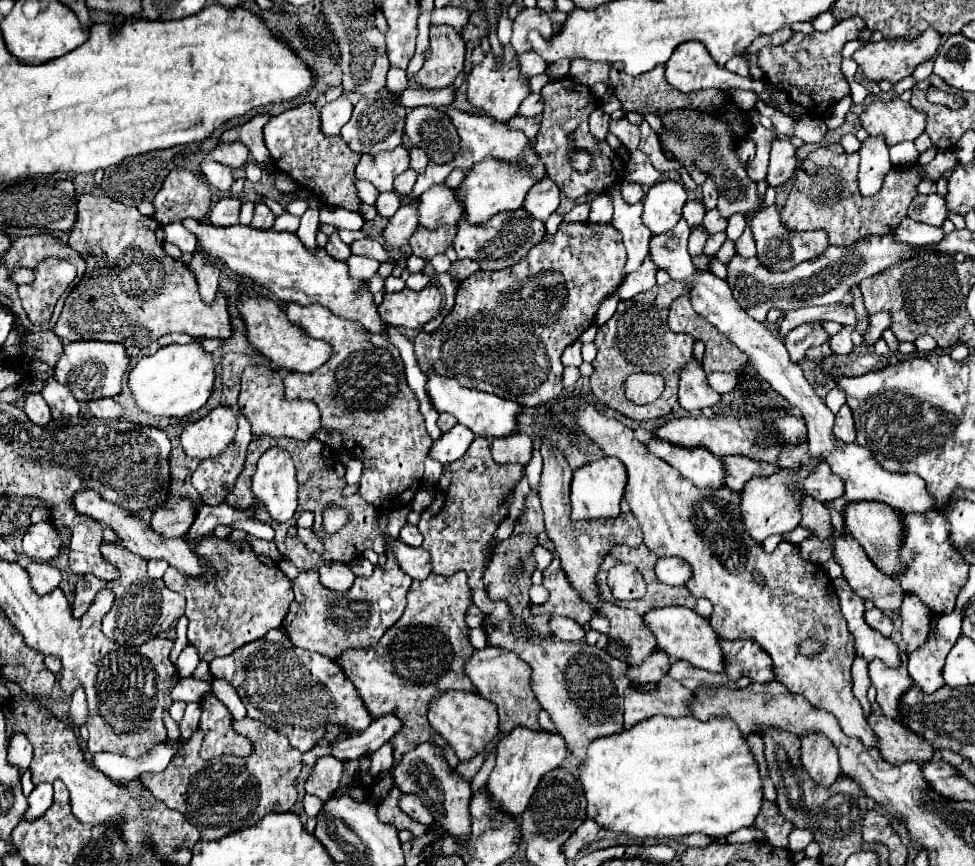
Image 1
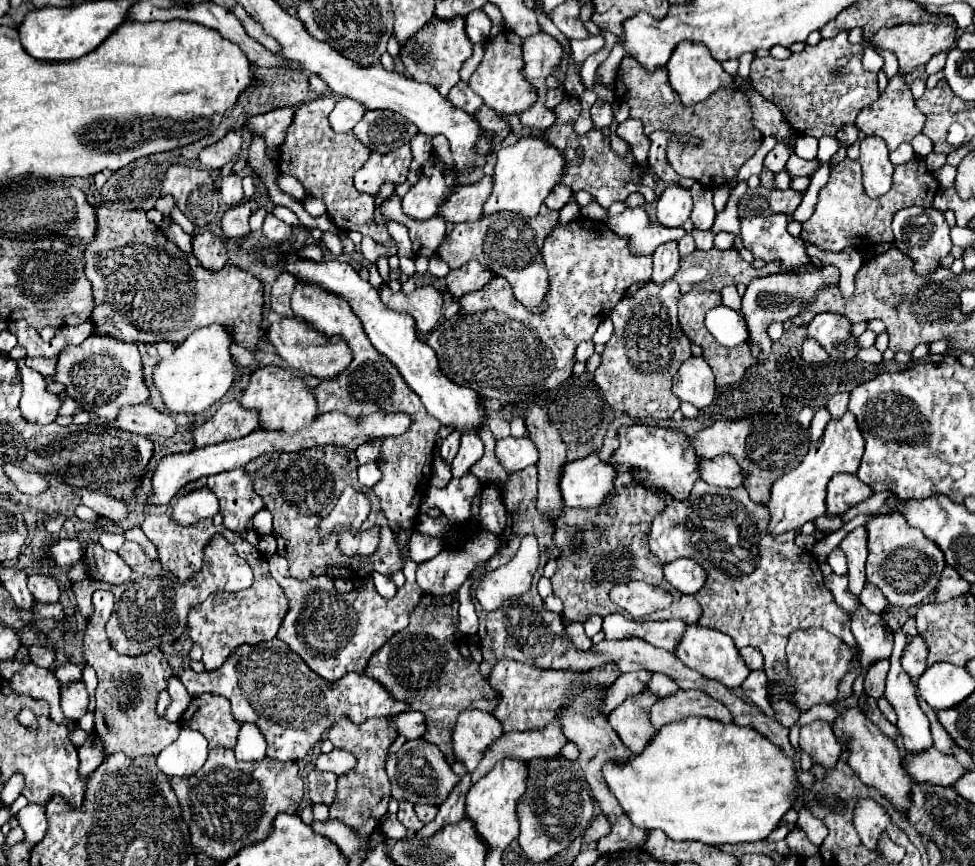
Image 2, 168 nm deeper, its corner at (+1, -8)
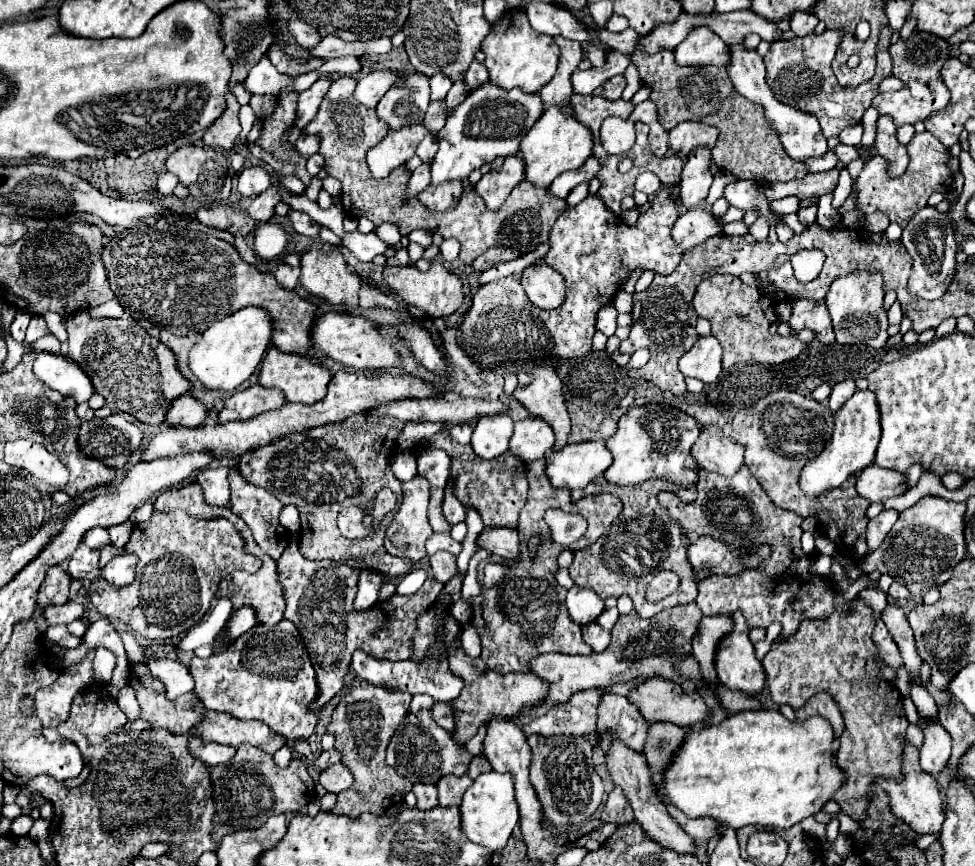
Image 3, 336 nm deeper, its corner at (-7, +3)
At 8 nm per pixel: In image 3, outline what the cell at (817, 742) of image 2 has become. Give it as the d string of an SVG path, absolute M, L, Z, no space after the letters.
M820 692L820 694L812 696L800 710L796 710L796 720L802 722L802 720L806 720L808 716L814 716L814 714L828 718L832 728L834 728L836 738L840 738L840 734L844 732L844 722L842 722L838 704L832 700L832 696L828 696L826 692Z

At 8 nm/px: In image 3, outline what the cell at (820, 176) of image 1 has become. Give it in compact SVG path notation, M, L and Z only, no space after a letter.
M930 132L914 134L914 138L908 144L908 154L910 154L910 164L900 178L890 178L888 176L888 162L884 162L884 158L880 154L874 154L866 162L864 170L858 176L858 182L854 186L856 198L850 196L838 212L846 214L848 210L852 210L852 206L860 208L864 214L872 214L876 210L882 210L888 214L888 218L892 222L898 222L904 228L904 224L908 224L910 216L914 216L920 208L924 208L928 204L928 198L934 192L948 192L950 190L952 180L954 180L952 170L948 166L950 152L944 144L940 144L940 140L936 136L932 136Z

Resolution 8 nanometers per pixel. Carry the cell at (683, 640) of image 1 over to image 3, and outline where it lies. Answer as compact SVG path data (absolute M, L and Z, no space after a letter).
M742 612L734 614L734 630L720 642L716 674L726 688L748 696L758 696L766 686L766 672L754 654Z

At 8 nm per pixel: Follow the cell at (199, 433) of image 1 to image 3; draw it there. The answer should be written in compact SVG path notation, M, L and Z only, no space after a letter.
M254 384L246 390L236 392L230 396L218 414L220 422L230 422L230 420L246 420L250 416L256 416L260 412L276 410L284 406L284 394L278 388L264 388L260 384Z

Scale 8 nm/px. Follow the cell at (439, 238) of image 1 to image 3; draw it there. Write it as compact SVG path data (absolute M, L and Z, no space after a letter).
M448 180L448 184L428 184L418 200L432 212L444 212L458 202L462 192L462 180Z

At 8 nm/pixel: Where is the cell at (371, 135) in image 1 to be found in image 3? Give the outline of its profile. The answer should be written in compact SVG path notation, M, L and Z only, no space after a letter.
M410 74L398 86L386 92L376 112L390 128L422 124L430 102L430 84L424 74Z

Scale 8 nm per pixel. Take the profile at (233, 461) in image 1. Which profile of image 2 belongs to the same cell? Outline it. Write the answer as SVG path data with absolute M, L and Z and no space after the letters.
M236 469L236 471L228 471L228 473L218 473L218 475L212 475L208 477L208 483L206 487L210 491L214 491L214 495L218 497L220 501L220 513L224 517L224 527L238 533L240 537L244 537L248 543L252 543L254 547L258 545L258 533L254 531L252 527L252 515L256 511L260 511L264 507L262 499L254 493L254 481L256 477L254 475L248 475L244 469Z

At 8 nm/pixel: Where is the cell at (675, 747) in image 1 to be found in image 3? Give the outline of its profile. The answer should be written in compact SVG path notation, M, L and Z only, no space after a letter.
M776 708L730 714L720 726L688 734L658 794L690 818L710 816L732 828L748 824L764 830L792 828L820 812L846 780L832 758L832 742L834 730L820 716L792 722Z

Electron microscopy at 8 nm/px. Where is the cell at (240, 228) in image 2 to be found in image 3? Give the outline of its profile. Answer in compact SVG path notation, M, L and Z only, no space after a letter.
M268 188L264 190L260 196L256 196L250 206L248 206L248 214L256 220L256 222L268 222L274 216L274 208L280 202L280 192L276 188Z

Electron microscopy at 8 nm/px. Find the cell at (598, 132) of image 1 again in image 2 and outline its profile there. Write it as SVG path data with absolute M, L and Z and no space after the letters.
M596 101L594 105L592 105L592 109L590 109L590 117L592 117L592 123L594 123L594 129L606 129L606 127L610 127L612 125L612 119L614 119L614 115L612 115L612 107L608 105L608 103L604 103L604 101Z

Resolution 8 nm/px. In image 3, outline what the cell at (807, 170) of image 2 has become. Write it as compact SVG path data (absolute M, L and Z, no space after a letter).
M838 146L836 150L834 150L836 154L838 154L838 158L840 158L840 162L844 162L844 164L848 164L848 162L852 162L852 160L856 160L856 158L864 158L864 160L868 160L870 156L872 156L872 152L874 152L874 148L870 148L870 152L864 156L862 154L862 150L858 148L858 146Z

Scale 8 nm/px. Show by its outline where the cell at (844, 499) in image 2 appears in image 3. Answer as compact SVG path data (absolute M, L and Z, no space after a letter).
M876 464L864 468L858 474L858 482L856 482L858 494L870 502L886 500L892 496L902 496L908 488L910 486L908 486L906 474L892 472L888 468L880 468Z

